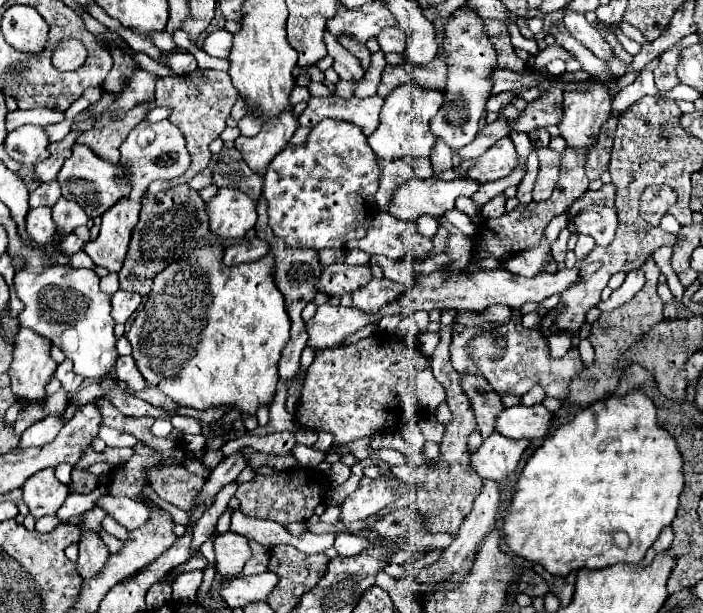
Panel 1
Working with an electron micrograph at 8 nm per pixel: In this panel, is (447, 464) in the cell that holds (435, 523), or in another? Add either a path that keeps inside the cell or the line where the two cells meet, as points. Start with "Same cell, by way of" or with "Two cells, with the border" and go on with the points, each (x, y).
Same cell, by way of (443, 494)

